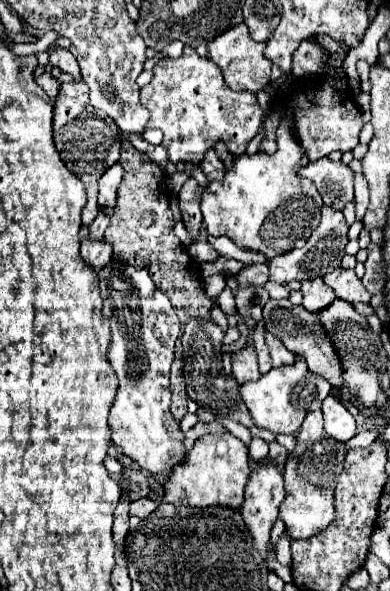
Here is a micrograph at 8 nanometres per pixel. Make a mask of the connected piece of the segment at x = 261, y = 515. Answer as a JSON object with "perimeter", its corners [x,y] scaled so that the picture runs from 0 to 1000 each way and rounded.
{"perimeter":[[[677,775],[656,782],[656,792],[646,795],[641,809],[636,809],[636,822],[631,822],[631,839],[626,839],[626,853],[621,853],[621,876],[631,883],[631,893],[641,897],[656,927],[672,934],[672,941],[682,944],[682,920],[692,910],[692,897],[703,880],[713,876],[713,856],[728,846],[728,805],[713,792],[713,785],[697,775]]]}

